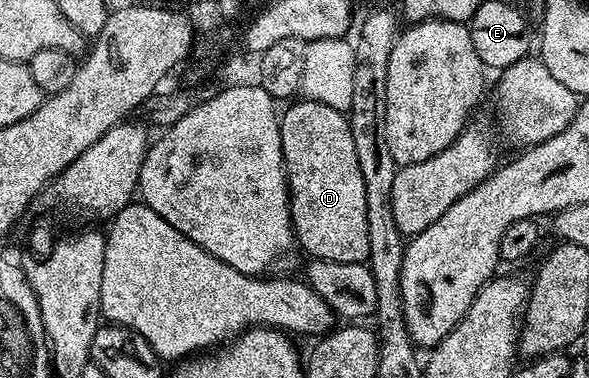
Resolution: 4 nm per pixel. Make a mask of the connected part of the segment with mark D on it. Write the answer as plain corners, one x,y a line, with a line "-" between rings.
295,99
288,105
291,106
287,110
282,110
279,130
283,148
283,166
287,169
287,191
291,194
291,227
295,231
298,248
303,248
311,259
331,260
333,263
364,263
369,255
369,215
365,215
365,179
361,179
361,163
357,163
357,147
353,147
353,131
348,114
333,107
325,107
325,103
306,99

